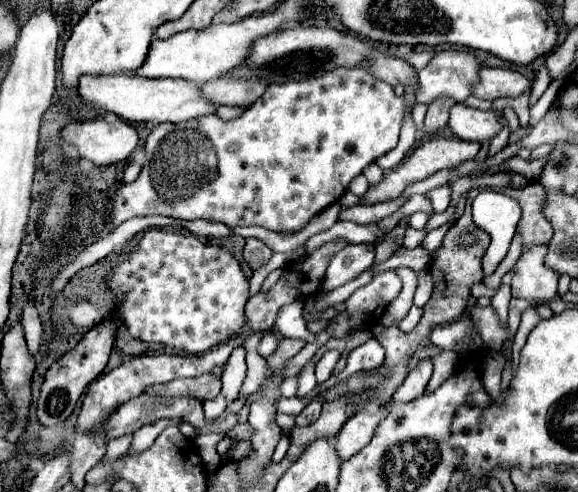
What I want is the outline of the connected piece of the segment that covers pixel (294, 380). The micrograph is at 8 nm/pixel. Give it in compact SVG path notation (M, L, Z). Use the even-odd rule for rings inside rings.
M298 375L295 377L286 378L281 385L281 394L283 397L294 397L298 387Z

